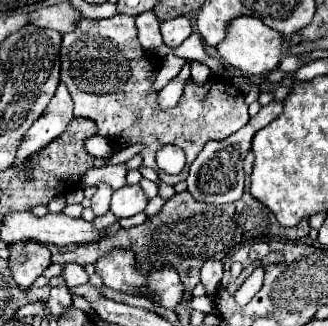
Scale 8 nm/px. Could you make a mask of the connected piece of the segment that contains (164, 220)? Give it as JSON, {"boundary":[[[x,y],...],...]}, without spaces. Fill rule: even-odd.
{"boundary":[[[244,189],[244,195],[240,201],[230,203],[230,205],[220,205],[220,207],[210,205],[210,203],[200,203],[188,191],[184,191],[184,193],[176,193],[172,199],[168,199],[166,205],[160,209],[160,213],[156,213],[142,225],[130,227],[130,229],[120,229],[118,233],[108,235],[106,239],[102,239],[98,243],[78,245],[66,253],[54,253],[52,261],[56,261],[56,263],[72,261],[72,263],[86,265],[86,263],[96,263],[110,249],[116,249],[116,247],[134,249],[140,259],[140,265],[144,269],[162,267],[164,263],[174,265],[180,273],[186,293],[192,295],[192,287],[198,283],[200,267],[204,261],[208,261],[208,259],[222,261],[222,259],[230,257],[232,253],[236,253],[248,241],[268,239],[268,237],[278,237],[284,241],[298,241],[298,239],[306,237],[308,231],[310,231],[308,219],[302,219],[294,229],[282,227],[276,221],[276,217],[272,217],[272,211],[266,205],[262,205],[260,201],[256,201],[248,189]]]}

